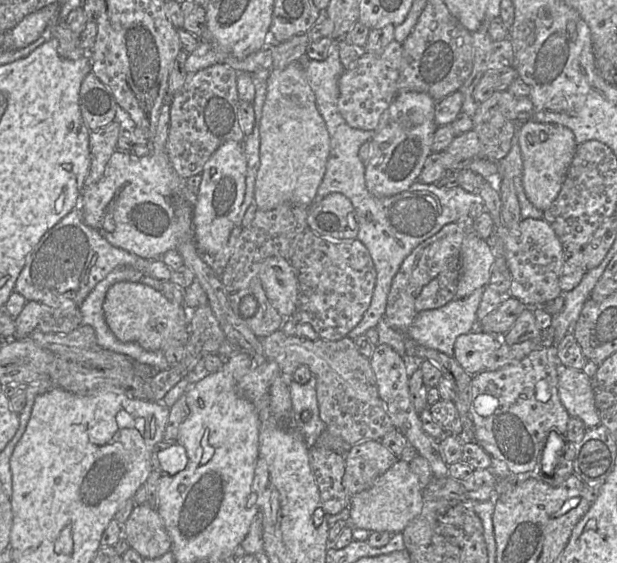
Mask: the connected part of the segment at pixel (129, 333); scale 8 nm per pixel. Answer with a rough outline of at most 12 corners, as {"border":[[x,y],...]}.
{"border":[[120,281],[103,303],[122,342],[149,351],[185,345],[191,314],[141,281]]}

